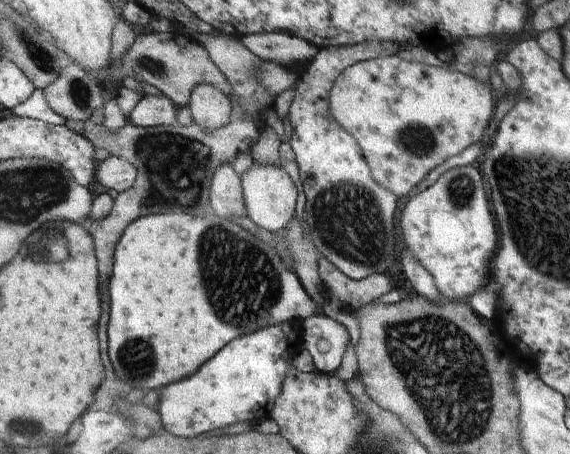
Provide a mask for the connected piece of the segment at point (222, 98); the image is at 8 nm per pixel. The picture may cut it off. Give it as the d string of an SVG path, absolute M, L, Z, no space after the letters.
M197 85L193 89L189 109L193 122L199 123L203 129L215 131L231 123L231 101L229 97L213 85Z

